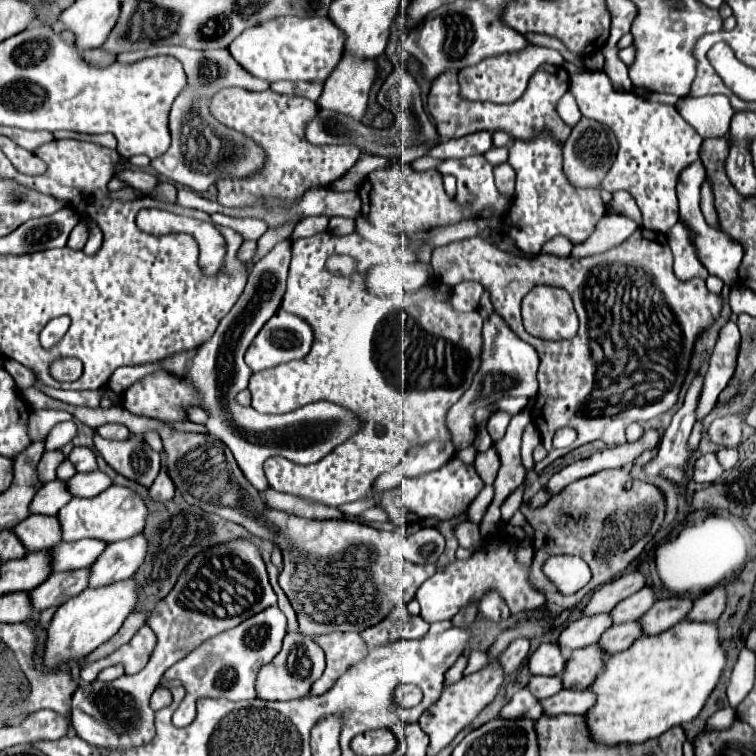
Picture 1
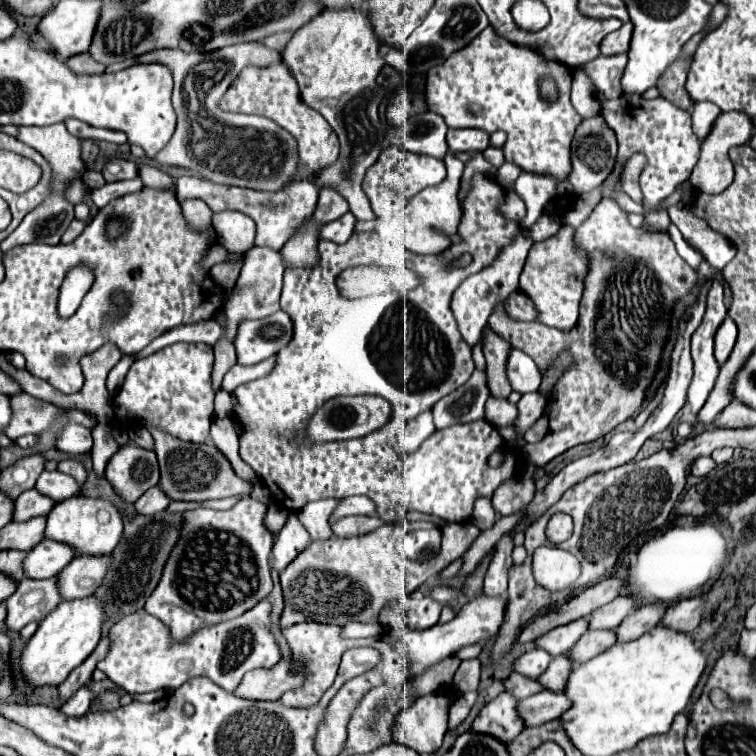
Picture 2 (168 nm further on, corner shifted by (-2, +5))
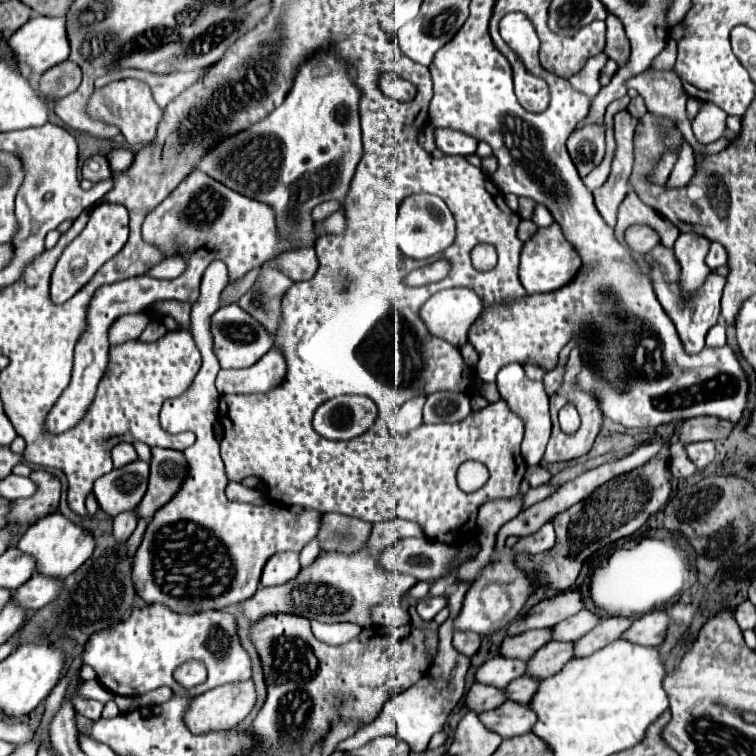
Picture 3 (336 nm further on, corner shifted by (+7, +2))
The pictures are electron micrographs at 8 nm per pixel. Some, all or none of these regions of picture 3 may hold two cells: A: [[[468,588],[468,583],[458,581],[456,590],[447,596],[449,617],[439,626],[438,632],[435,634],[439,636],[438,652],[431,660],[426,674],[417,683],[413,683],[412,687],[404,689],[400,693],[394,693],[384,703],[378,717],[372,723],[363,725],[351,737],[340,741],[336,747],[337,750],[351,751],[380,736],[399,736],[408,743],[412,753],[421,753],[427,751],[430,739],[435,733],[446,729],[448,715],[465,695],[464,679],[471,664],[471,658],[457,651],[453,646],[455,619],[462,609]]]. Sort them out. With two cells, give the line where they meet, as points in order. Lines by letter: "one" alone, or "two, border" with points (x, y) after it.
A: one

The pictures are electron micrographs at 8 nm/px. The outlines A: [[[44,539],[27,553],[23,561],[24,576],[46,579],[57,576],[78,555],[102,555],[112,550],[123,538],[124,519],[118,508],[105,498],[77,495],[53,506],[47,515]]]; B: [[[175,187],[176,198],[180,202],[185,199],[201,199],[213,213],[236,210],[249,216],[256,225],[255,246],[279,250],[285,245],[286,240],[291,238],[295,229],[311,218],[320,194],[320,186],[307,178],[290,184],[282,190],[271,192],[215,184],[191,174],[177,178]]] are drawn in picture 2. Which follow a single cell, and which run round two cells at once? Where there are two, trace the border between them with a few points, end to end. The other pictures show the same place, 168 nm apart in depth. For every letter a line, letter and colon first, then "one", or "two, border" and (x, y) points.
A: two, border (44, 539), (50, 538), (70, 544), (78, 554)
B: one

